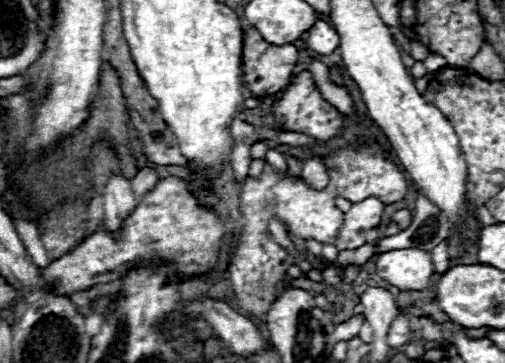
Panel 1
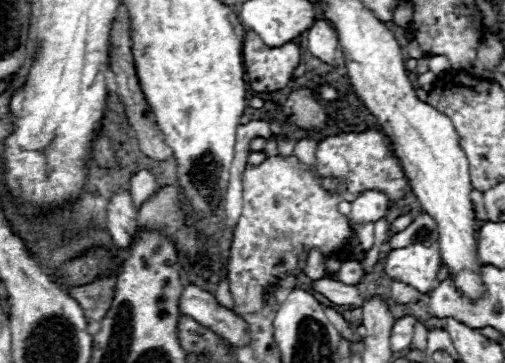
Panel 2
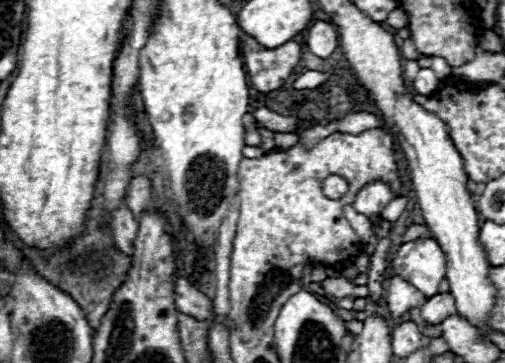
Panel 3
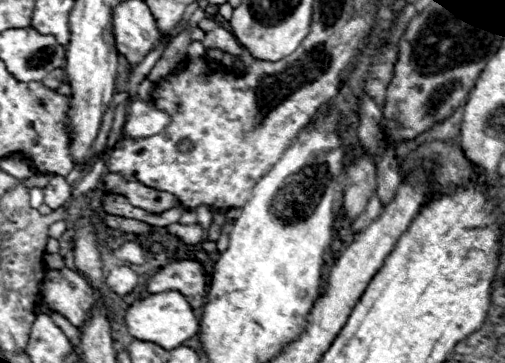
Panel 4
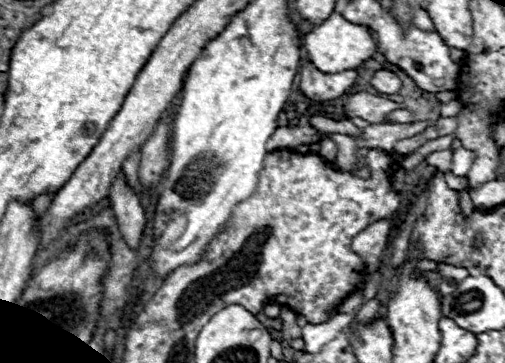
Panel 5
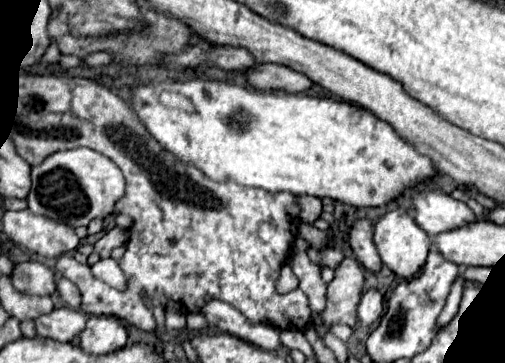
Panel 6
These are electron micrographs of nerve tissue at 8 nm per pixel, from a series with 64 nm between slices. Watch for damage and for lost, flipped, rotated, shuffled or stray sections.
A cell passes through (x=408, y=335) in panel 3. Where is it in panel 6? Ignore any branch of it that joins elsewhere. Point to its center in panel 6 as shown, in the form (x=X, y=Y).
(x=33, y=279)

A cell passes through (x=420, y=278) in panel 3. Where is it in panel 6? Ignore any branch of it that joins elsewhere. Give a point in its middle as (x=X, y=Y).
(x=104, y=335)

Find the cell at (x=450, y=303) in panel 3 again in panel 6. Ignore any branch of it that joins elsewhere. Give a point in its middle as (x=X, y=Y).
(x=69, y=293)

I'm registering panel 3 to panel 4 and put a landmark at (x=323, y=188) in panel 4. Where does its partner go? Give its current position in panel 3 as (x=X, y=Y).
(x=185, y=207)

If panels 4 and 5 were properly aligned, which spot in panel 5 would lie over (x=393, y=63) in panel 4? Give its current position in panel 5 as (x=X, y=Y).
(x=113, y=300)

